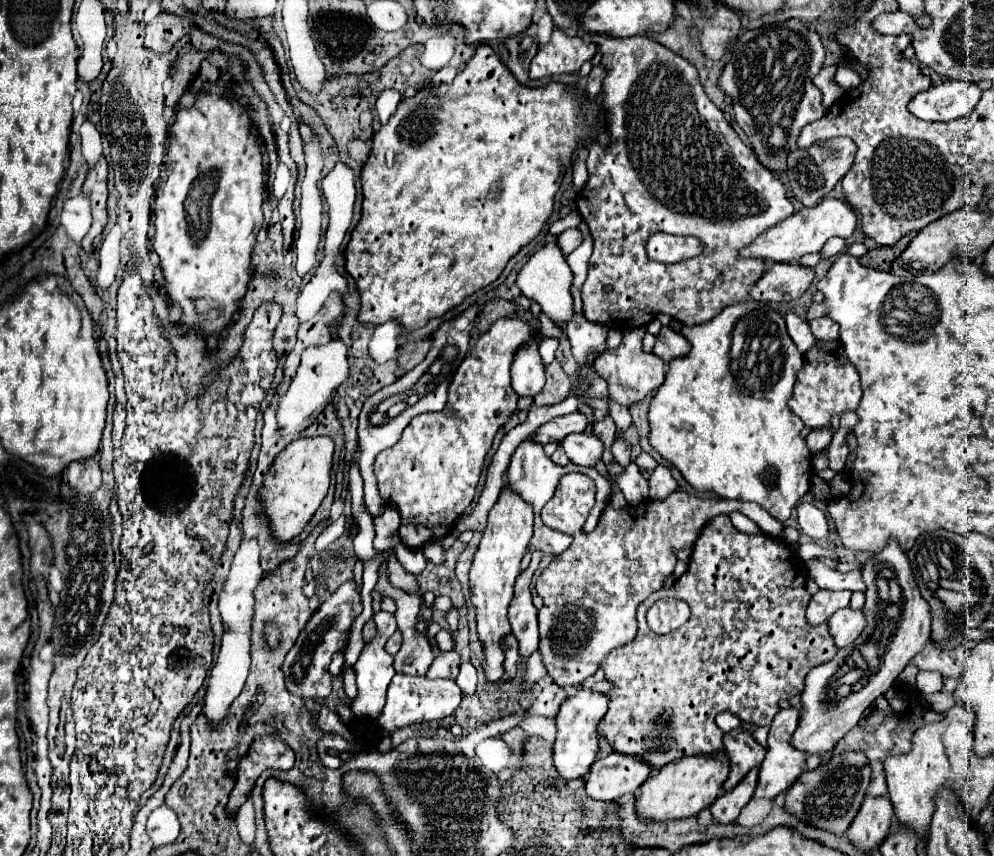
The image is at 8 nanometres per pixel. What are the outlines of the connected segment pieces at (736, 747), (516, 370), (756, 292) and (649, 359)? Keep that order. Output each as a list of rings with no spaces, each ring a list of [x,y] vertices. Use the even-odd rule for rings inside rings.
[[[738,726],[736,732],[724,734],[724,750],[730,758],[730,776],[724,782],[724,790],[732,790],[754,766],[760,766],[766,756],[766,748],[760,746],[752,732],[742,726]]]
[[[532,340],[514,352],[512,388],[518,396],[534,396],[544,386],[544,364],[538,354],[539,341]]]
[[[774,262],[752,286],[750,298],[758,302],[790,302],[794,298],[804,296],[814,278],[816,272],[804,264]]]
[[[644,326],[624,332],[620,346],[614,350],[602,352],[594,362],[594,370],[608,382],[610,398],[622,406],[632,406],[632,404],[640,402],[648,392],[656,390],[664,382],[666,362],[660,356],[642,350],[642,336],[644,334],[646,334]]]

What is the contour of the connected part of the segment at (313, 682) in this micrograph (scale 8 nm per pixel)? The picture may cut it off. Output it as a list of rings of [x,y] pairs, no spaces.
[[[354,580],[344,582],[336,592],[324,598],[320,608],[314,612],[312,620],[300,632],[294,648],[288,652],[284,660],[284,674],[286,674],[286,688],[302,698],[326,698],[332,692],[332,674],[328,666],[334,654],[346,654],[352,624],[362,614],[362,590]]]

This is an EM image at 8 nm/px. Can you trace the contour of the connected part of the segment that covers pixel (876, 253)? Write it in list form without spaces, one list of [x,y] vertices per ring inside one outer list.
[[[908,232],[908,234],[904,236],[904,240],[898,240],[898,242],[896,242],[894,246],[890,246],[890,248],[876,246],[872,252],[866,252],[866,254],[860,258],[860,262],[862,262],[864,266],[870,266],[870,268],[890,270],[892,260],[894,260],[896,256],[900,256],[900,254],[902,254],[902,250],[912,242],[914,234],[916,234],[916,232]]]

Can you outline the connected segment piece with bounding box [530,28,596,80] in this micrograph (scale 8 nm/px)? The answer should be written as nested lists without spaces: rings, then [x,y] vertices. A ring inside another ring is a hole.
[[[554,30],[552,38],[548,44],[544,44],[538,54],[532,58],[530,64],[530,78],[546,78],[546,76],[554,76],[554,74],[564,74],[564,72],[578,72],[580,66],[590,60],[596,54],[596,44],[594,42],[586,42],[580,36],[570,36],[564,30]]]

